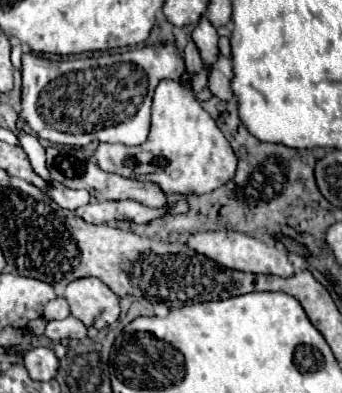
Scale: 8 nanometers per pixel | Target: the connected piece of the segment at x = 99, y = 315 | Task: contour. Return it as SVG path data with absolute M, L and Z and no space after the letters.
M95 277L69 283L63 297L71 307L71 315L87 327L105 329L119 319L119 297Z

